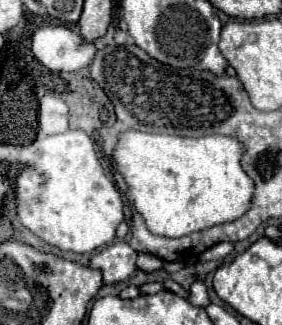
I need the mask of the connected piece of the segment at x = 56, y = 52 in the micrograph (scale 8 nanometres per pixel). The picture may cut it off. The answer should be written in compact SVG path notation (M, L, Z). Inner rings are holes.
M41 26L33 34L33 56L53 72L77 72L91 64L97 48L67 26Z

